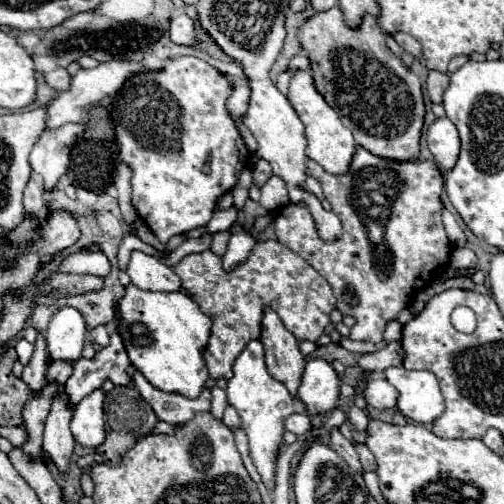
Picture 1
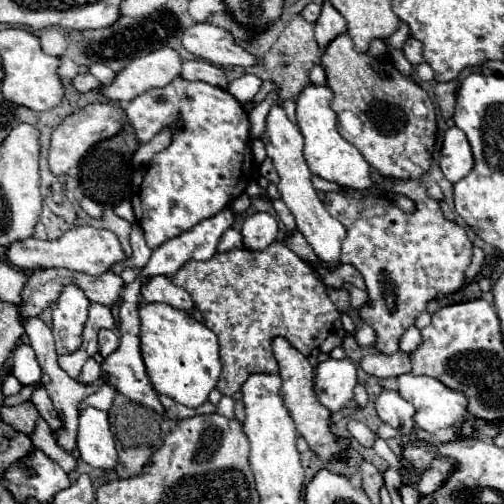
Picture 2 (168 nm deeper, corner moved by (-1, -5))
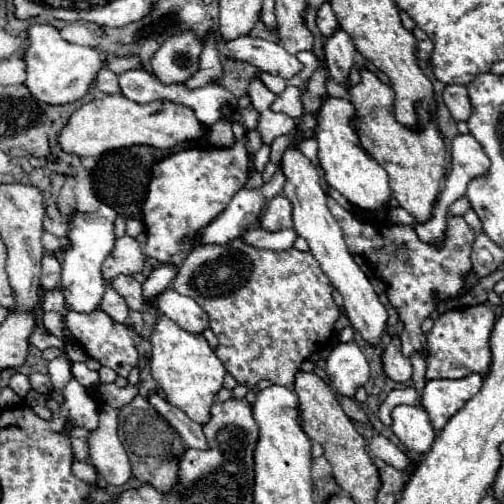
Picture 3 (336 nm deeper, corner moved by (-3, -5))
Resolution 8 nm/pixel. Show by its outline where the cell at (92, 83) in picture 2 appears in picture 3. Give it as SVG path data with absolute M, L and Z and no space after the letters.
M101 69L101 73L97 73L95 77L95 83L93 83L95 89L99 89L101 93L119 93L119 83L117 83L117 75L107 71L107 69Z

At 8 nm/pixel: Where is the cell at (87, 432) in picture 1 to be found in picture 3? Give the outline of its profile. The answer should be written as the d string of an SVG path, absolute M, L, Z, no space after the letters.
M109 405L99 409L99 425L89 431L89 457L103 479L111 485L123 485L131 477L129 457L117 437L117 411Z

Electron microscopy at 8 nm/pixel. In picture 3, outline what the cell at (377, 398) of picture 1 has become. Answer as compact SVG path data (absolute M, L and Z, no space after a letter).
M397 405L391 411L391 417L391 431L409 451L415 451L417 455L429 451L435 439L435 431L429 423L429 415L425 413L425 409L417 405Z

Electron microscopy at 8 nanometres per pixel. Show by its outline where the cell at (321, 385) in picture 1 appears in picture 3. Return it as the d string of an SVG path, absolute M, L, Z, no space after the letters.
M337 343L327 357L327 377L337 395L353 397L369 379L369 365L361 349L351 343Z

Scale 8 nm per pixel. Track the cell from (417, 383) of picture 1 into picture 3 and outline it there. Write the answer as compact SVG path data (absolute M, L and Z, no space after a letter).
M469 375L463 379L433 379L419 391L421 407L429 413L435 431L441 431L451 415L455 415L473 395L479 393L483 379Z

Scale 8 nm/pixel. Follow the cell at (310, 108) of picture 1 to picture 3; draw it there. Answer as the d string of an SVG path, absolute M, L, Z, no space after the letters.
M325 97L325 105L317 111L317 143L319 143L319 165L325 171L329 187L337 189L349 203L359 209L381 209L391 199L387 171L359 145L355 127L349 123L355 115L353 105L347 99Z

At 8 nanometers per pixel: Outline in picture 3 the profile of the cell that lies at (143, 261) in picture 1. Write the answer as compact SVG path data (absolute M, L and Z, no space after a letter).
M165 289L155 301L159 313L173 319L179 327L191 333L203 333L209 327L207 313L191 297L179 295L175 289Z

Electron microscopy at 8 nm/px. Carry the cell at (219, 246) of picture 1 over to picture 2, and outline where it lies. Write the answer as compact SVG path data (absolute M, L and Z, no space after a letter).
M227 229L227 233L223 233L221 241L219 241L219 251L231 251L243 247L243 235L237 229Z

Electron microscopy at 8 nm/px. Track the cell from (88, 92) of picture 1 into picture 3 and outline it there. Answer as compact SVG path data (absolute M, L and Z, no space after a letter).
M179 33L173 35L171 39L167 39L161 49L151 57L151 73L165 85L171 83L183 83L187 77L193 75L193 63L195 63L195 71L197 71L197 61L199 61L199 53L201 53L203 45L201 41L197 41L197 37L193 33Z

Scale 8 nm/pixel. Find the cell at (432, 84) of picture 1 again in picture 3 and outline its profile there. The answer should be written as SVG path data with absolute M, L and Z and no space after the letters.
M447 85L443 91L443 101L451 111L455 121L467 121L471 115L471 103L465 85Z

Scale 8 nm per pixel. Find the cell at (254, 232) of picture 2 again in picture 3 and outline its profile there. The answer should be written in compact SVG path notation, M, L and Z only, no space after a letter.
M279 195L273 197L273 201L269 201L265 211L261 213L259 225L265 231L269 231L269 233L293 227L293 221L291 221L291 203L285 197L279 197Z

